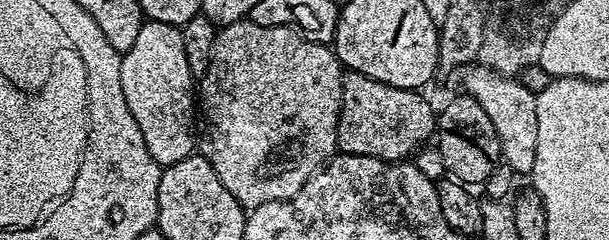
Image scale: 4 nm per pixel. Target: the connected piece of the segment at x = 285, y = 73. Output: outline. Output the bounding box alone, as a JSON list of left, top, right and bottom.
[199,20,343,208]

